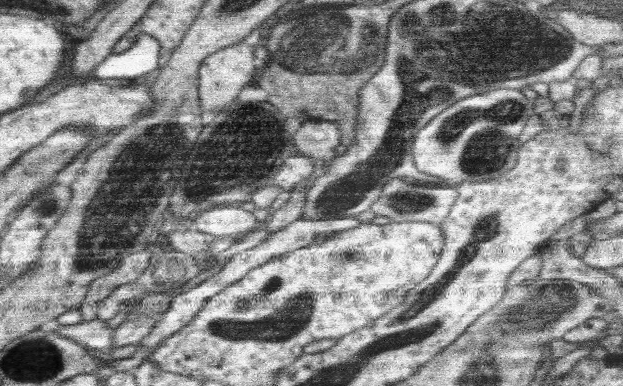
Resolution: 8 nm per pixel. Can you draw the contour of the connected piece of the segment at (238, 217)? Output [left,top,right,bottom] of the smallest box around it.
[188,205,261,241]

